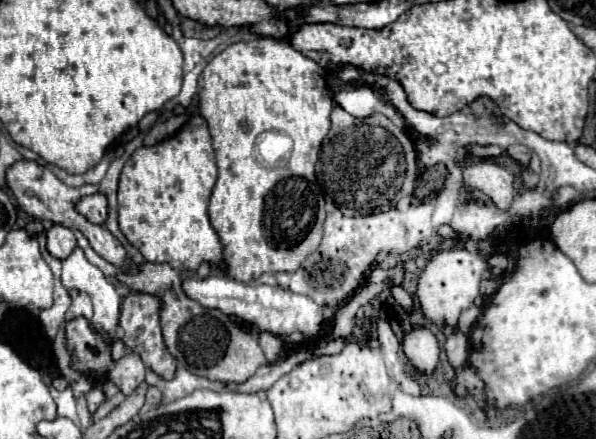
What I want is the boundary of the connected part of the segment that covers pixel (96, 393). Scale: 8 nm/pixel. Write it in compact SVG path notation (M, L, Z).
M94 386L94 388L86 394L86 400L88 400L88 410L90 410L90 414L94 414L96 408L98 408L98 404L104 400L104 392Z

